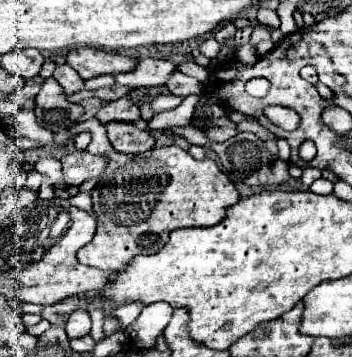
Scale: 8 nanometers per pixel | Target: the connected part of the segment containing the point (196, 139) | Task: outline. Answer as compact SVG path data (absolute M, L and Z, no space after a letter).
M186 125L186 127L172 127L170 131L174 131L176 135L186 137L190 143L204 145L204 135L200 135L200 129L196 129L196 127L192 127L192 125Z

